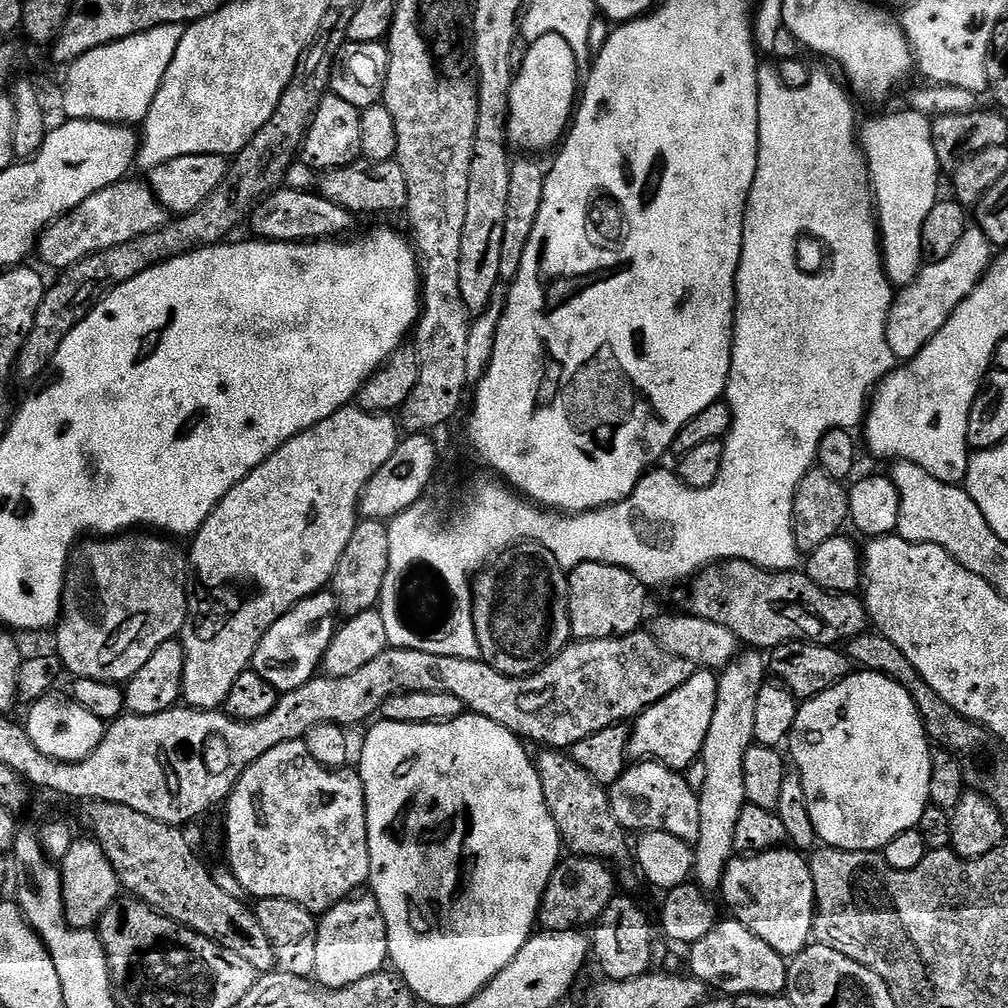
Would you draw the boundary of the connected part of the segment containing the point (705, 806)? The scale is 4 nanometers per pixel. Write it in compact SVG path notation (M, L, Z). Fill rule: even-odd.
M744 650L722 669L716 681L718 698L710 730L706 730L702 753L702 761L706 764L706 782L698 794L702 826L698 826L698 838L694 845L694 880L708 894L712 894L712 891L715 893L721 887L724 871L736 852L734 830L738 826L738 814L742 814L746 803L746 778L742 778L742 762L754 743L754 710L758 703L758 690L762 690L769 672L763 651Z

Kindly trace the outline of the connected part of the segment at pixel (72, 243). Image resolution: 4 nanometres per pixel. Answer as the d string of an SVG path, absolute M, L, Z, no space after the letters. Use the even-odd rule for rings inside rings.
M132 178L121 179L119 184L90 194L79 206L65 212L40 234L38 256L55 270L63 270L72 264L93 256L113 246L122 246L142 234L150 234L164 227L170 219L170 213L158 202L145 183L135 184Z

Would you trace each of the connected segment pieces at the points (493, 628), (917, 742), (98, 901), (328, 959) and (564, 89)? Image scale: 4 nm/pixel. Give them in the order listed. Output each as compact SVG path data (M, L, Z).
M527 542L517 544L503 553L502 558L497 559L491 566L485 566L476 573L472 582L472 617L474 618L474 630L478 634L480 655L485 664L494 666L494 670L498 670L503 676L528 676L531 672L537 672L542 665L549 664L573 639L570 626L570 606L568 605L568 572L558 566L550 550Z
M853 671L830 690L818 694L812 700L803 701L798 710L798 718L794 718L794 730L788 736L787 747L792 748L792 760L797 764L795 767L804 783L810 821L814 824L817 837L829 848L855 852L880 852L887 844L894 842L898 834L913 831L919 825L922 814L930 806L930 766L934 748L929 741L928 731L924 728L914 698L910 698L910 694L901 684L894 682L888 676L883 676L881 672Z
M91 838L73 839L70 854L59 861L60 877L62 878L62 902L64 903L64 921L70 928L92 930L110 910L110 906L121 899L122 889L118 874L114 874L114 866L102 850L102 846Z
M356 894L343 904L335 904L330 912L323 913L322 926L317 927L316 933L318 958L314 979L322 986L354 986L354 982L370 978L370 974L381 971L389 963L386 922L371 895Z
M550 33L529 43L525 62L515 73L508 99L506 136L511 147L524 148L520 150L528 154L540 154L536 152L544 152L552 147L555 149L570 127L578 104L581 80L582 73L576 68L574 51L565 38Z

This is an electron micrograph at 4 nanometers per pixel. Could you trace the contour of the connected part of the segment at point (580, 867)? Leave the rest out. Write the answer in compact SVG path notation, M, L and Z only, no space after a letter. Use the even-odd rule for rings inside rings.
M569 855L561 859L540 903L539 927L545 932L571 932L595 925L602 910L606 910L606 906L610 906L618 894L612 868L611 863L596 860L593 856Z

